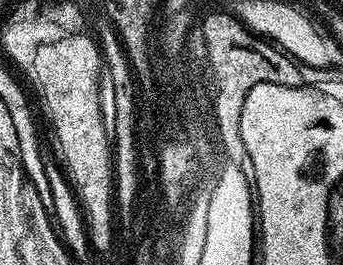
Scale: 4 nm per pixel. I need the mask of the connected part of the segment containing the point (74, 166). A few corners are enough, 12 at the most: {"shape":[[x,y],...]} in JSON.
{"shape":[[45,41],[32,86],[91,242],[108,243],[114,150],[101,47]]}

